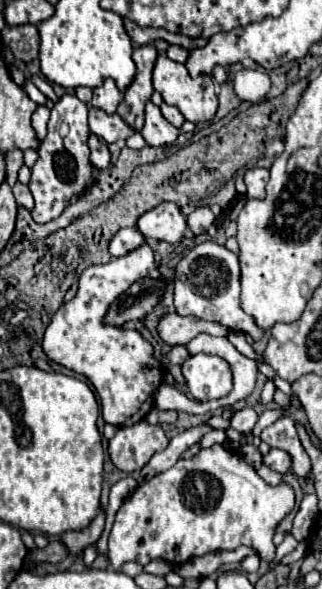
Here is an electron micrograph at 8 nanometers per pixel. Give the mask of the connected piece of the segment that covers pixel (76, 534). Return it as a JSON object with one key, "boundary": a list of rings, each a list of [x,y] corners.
{"boundary":[[[99,511],[95,515],[95,519],[85,527],[85,529],[79,529],[79,531],[67,531],[61,535],[61,541],[69,547],[69,551],[73,555],[79,555],[81,549],[85,549],[87,545],[95,543],[103,531],[103,525],[105,525],[105,513]]]}

